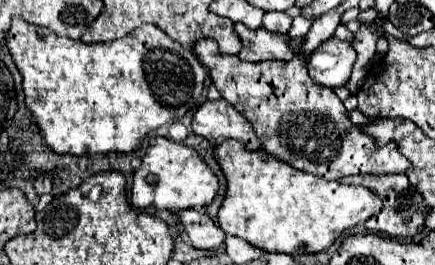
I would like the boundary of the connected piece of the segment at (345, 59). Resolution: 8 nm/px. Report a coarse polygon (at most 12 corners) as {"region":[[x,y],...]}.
{"region":[[324,40],[308,60],[308,76],[330,90],[346,86],[356,50]]}

